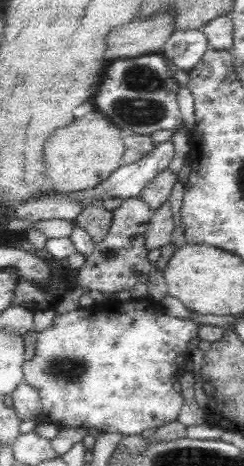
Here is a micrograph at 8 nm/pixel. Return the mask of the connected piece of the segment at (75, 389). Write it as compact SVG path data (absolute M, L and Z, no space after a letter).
M149 297L139 301L109 301L79 307L77 311L55 313L51 327L37 333L35 357L23 365L25 381L39 389L41 395L43 415L39 421L53 423L59 429L85 427L95 433L125 433L127 437L177 421L183 407L183 397L181 393L173 391L173 383L181 371L189 369L189 341L199 337L199 325L189 317L181 319L163 309L155 311L149 301Z

